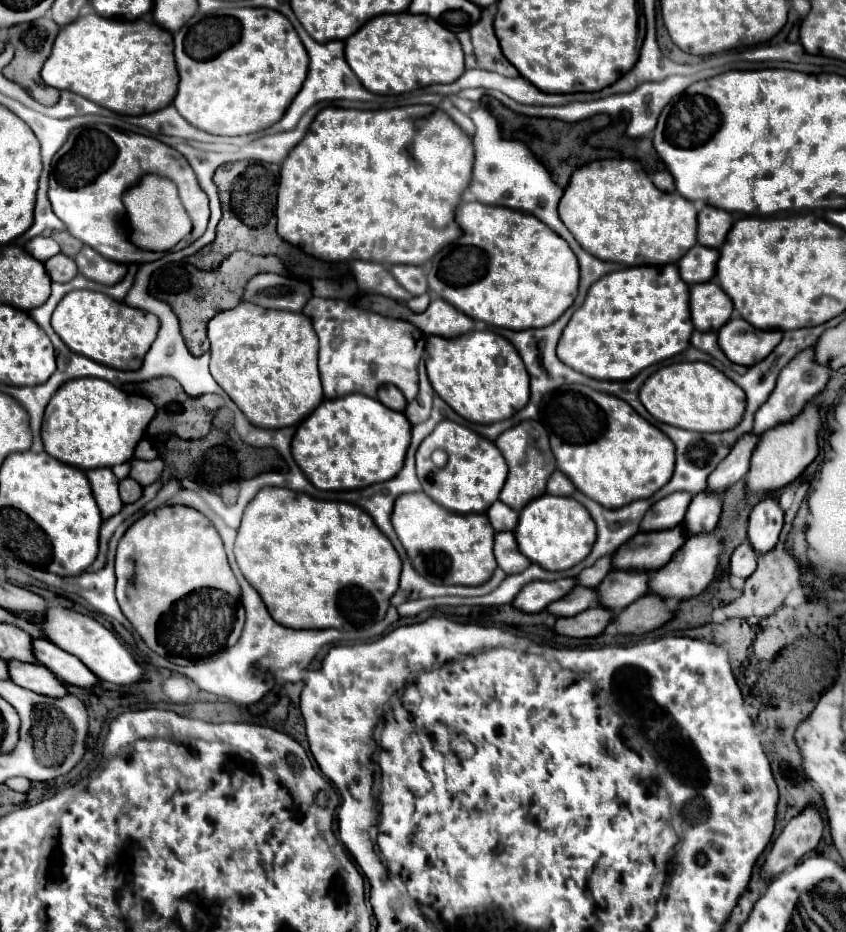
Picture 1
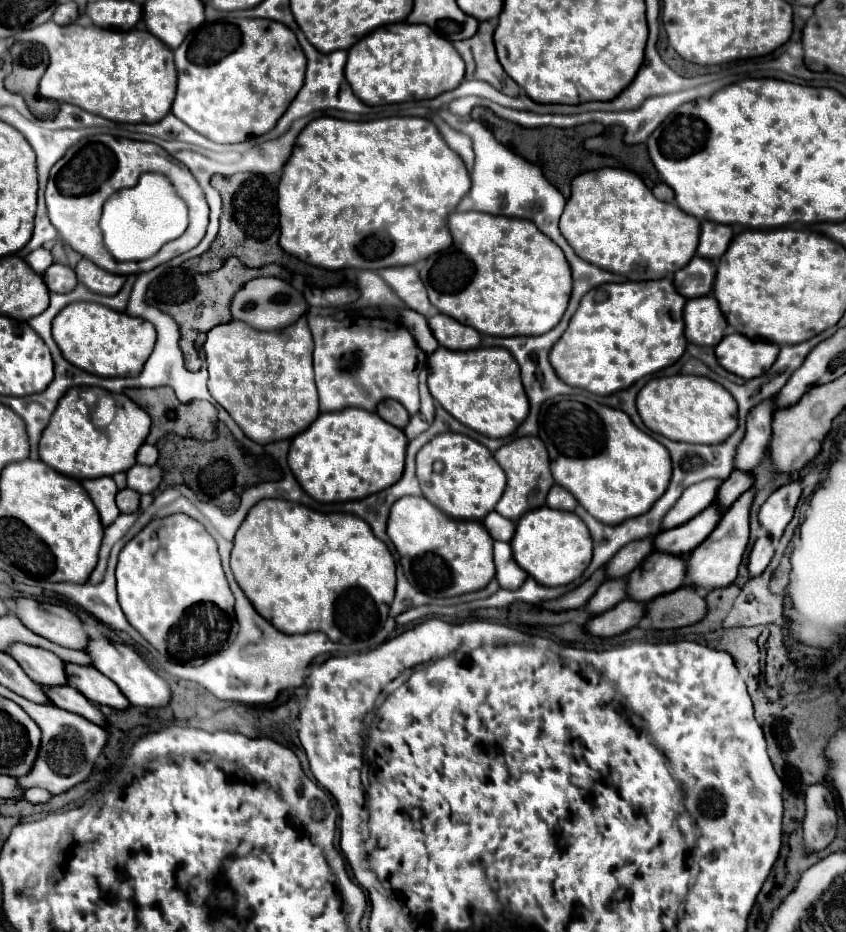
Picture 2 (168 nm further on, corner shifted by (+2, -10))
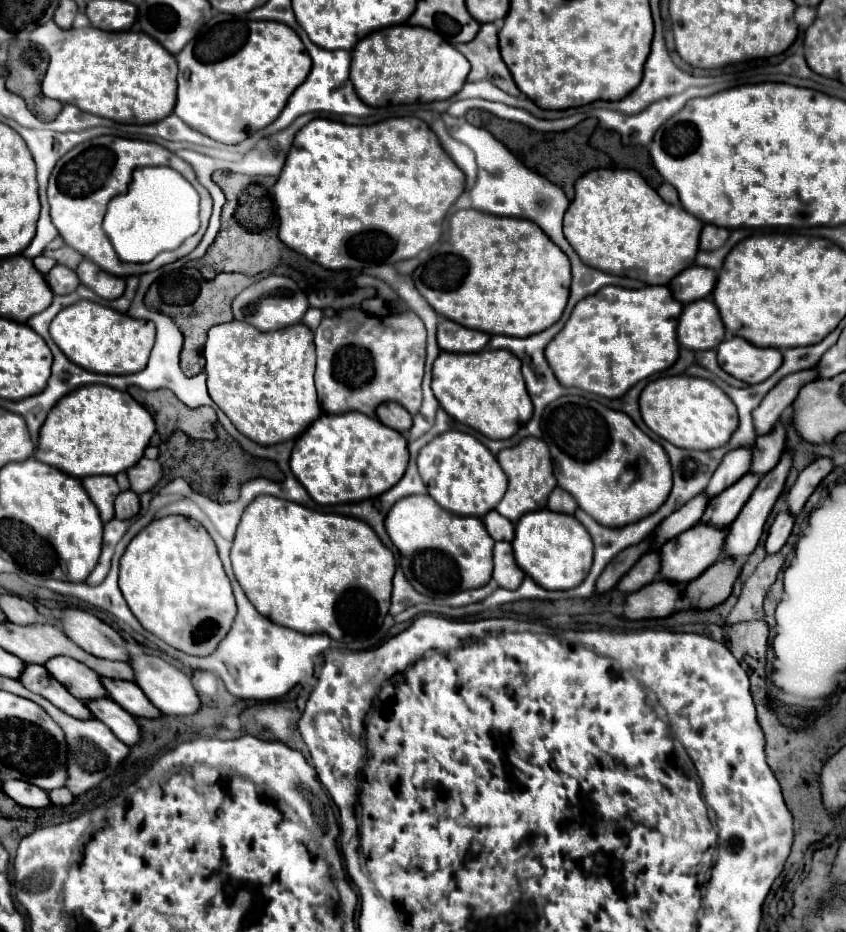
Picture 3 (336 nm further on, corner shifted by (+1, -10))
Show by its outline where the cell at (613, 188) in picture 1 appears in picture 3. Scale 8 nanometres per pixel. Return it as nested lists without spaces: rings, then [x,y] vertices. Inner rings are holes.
[[[597,168],[589,170],[575,182],[575,198],[565,212],[563,232],[569,244],[575,248],[583,264],[597,268],[601,272],[625,276],[627,270],[635,270],[635,280],[645,284],[663,284],[667,286],[671,278],[675,278],[681,270],[693,266],[695,256],[699,252],[699,232],[703,222],[691,216],[681,206],[667,204],[659,198],[659,194],[643,180],[643,176],[635,170],[621,168]]]

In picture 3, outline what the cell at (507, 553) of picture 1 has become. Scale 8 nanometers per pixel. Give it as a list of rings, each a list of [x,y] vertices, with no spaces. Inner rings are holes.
[[[497,542],[495,550],[493,550],[493,580],[507,590],[519,588],[519,584],[525,578],[525,572],[515,564],[515,556],[513,556],[513,548],[509,542]]]

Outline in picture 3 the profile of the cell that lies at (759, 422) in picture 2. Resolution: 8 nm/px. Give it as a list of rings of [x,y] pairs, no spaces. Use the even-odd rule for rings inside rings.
[[[801,370],[793,372],[791,376],[785,376],[775,388],[769,390],[769,394],[763,398],[759,408],[753,410],[753,422],[755,422],[755,432],[757,434],[767,434],[771,428],[779,422],[783,410],[791,406],[799,394],[799,390],[817,378],[817,370]]]

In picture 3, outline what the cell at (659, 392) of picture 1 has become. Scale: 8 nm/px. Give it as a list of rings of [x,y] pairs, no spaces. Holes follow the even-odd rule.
[[[661,376],[645,386],[639,398],[643,422],[667,442],[679,448],[713,450],[731,438],[739,418],[737,408],[729,396],[709,380],[693,376]]]

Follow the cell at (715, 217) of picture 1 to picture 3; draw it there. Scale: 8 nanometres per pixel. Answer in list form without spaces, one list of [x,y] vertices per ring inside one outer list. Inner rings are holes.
[[[705,224],[703,232],[701,232],[699,248],[701,250],[717,250],[717,248],[721,248],[727,242],[727,238],[729,238],[729,230],[727,228]]]

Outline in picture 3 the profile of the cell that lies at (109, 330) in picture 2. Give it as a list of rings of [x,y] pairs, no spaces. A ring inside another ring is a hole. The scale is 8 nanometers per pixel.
[[[79,300],[55,316],[51,322],[51,338],[71,362],[85,370],[97,374],[135,374],[147,366],[155,342],[155,324],[91,300]]]

